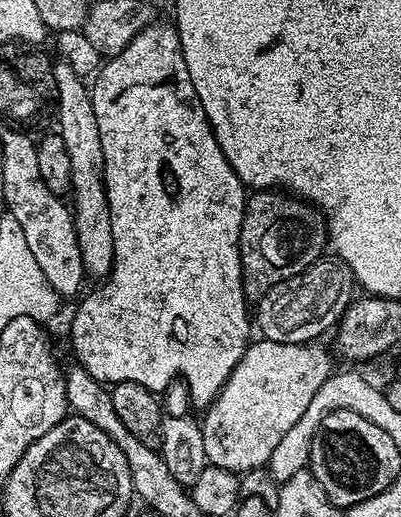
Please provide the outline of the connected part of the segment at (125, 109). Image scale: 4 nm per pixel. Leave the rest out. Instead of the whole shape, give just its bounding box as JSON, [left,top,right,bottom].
[72,20,254,408]

